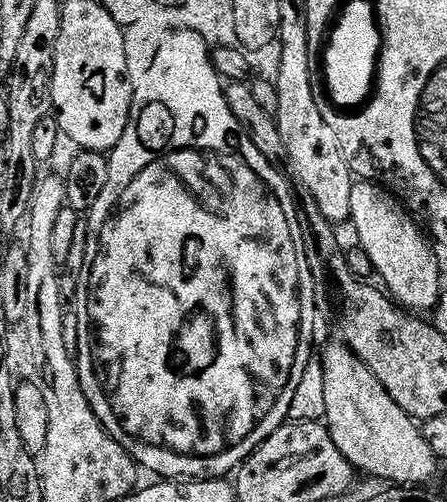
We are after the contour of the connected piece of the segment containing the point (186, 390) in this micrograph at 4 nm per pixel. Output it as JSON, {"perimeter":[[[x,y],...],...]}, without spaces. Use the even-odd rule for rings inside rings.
{"perimeter":[[[175,30],[172,33],[155,49],[148,73],[134,85],[131,120],[121,142],[109,153],[109,180],[93,209],[94,215],[111,217],[99,232],[100,248],[90,249],[89,261],[81,269],[83,289],[79,300],[83,303],[83,313],[77,318],[77,348],[79,352],[87,352],[87,365],[79,368],[79,376],[97,418],[140,469],[148,468],[159,478],[223,478],[228,475],[226,472],[234,473],[279,427],[288,423],[290,406],[309,363],[303,358],[291,357],[291,326],[295,324],[295,304],[299,302],[291,300],[291,254],[307,254],[309,244],[306,239],[303,241],[305,232],[301,227],[300,209],[296,197],[291,197],[290,186],[275,169],[278,167],[257,150],[251,135],[237,122],[233,110],[229,110],[224,81],[211,61],[212,49],[195,32]],[[214,272],[223,287],[216,290],[215,297],[209,286]],[[219,323],[233,323],[235,352],[223,352],[209,344],[213,324]]]}

